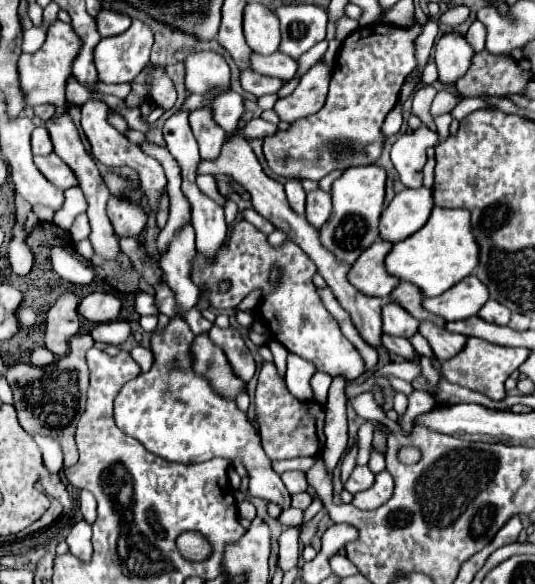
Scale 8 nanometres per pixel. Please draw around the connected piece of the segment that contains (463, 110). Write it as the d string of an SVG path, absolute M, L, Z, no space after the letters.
M464 98L450 114L453 119L460 121L471 112L481 108L495 108L495 106L492 106L482 98Z

